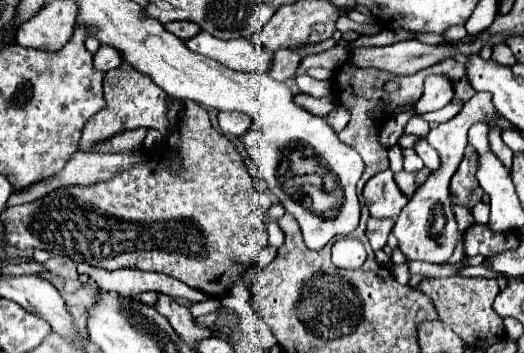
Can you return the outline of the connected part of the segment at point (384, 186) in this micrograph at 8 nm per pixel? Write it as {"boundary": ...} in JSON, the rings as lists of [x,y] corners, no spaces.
{"boundary":[[[391,169],[371,177],[363,189],[363,197],[369,205],[371,217],[397,217],[409,201],[393,181]]]}

